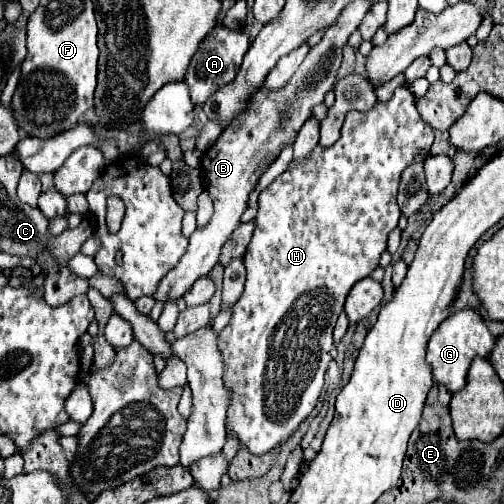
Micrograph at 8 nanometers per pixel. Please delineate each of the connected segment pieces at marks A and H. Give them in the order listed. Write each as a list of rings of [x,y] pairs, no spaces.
[[[223,24],[215,26],[205,40],[201,40],[197,52],[193,54],[193,60],[189,62],[187,74],[185,74],[185,84],[189,86],[191,92],[191,100],[193,104],[203,104],[211,94],[215,94],[221,86],[225,86],[227,82],[231,82],[243,62],[243,56],[249,48],[249,34],[245,28],[239,30],[231,30]]]
[[[401,86],[401,88],[395,90],[395,94],[389,102],[375,104],[367,112],[355,112],[355,110],[349,112],[345,116],[345,122],[343,122],[343,128],[341,128],[341,138],[333,146],[329,146],[329,148],[317,146],[317,148],[313,148],[313,152],[305,160],[301,160],[301,162],[293,160],[289,164],[289,168],[281,176],[277,176],[259,194],[259,214],[257,214],[255,232],[253,232],[253,238],[251,238],[247,252],[243,256],[243,262],[245,262],[245,268],[247,268],[245,290],[243,290],[241,298],[237,300],[237,304],[233,308],[231,322],[221,330],[221,350],[223,350],[223,356],[225,356],[225,364],[227,364],[225,378],[227,378],[227,384],[231,386],[231,392],[233,392],[233,400],[231,400],[229,410],[227,410],[227,426],[239,436],[239,442],[245,444],[251,454],[261,456],[261,454],[277,448],[279,444],[283,444],[297,430],[297,426],[313,412],[313,408],[319,400],[321,388],[323,388],[323,374],[325,374],[329,362],[333,360],[333,356],[331,356],[333,354],[331,332],[333,332],[335,320],[343,312],[343,304],[345,304],[345,298],[347,298],[351,286],[357,280],[369,276],[379,266],[379,256],[387,248],[387,236],[397,226],[401,212],[399,212],[395,196],[397,196],[399,178],[401,178],[403,168],[407,168],[415,160],[419,150],[423,150],[427,154],[431,150],[431,144],[433,144],[433,130],[423,122],[421,114],[417,112],[413,94],[405,86]]]

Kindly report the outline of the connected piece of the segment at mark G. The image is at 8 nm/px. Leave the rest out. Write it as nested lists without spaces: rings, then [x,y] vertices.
[[[465,308],[465,310],[451,314],[437,328],[437,332],[431,336],[431,340],[427,344],[427,360],[429,360],[429,366],[431,366],[431,372],[433,372],[433,380],[437,384],[445,386],[447,392],[451,392],[451,394],[459,392],[465,384],[471,360],[475,356],[483,356],[483,358],[489,356],[493,346],[495,346],[495,338],[489,332],[489,328],[485,326],[483,318],[475,310]]]

